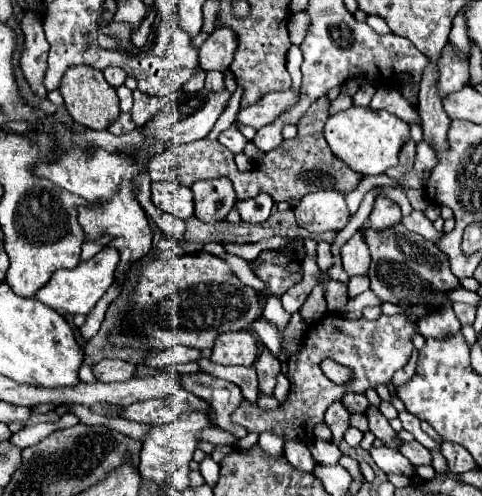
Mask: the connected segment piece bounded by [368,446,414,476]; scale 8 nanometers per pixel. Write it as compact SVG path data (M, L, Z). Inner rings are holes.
M372 446L368 452L370 452L372 460L376 462L376 466L378 466L380 470L384 470L386 474L388 474L388 472L394 472L394 474L414 476L414 474L412 474L412 468L414 468L414 466L410 466L410 462L406 462L406 460L398 454L398 450L392 450L392 448L388 448L388 446L380 446L380 448L374 448L374 446Z

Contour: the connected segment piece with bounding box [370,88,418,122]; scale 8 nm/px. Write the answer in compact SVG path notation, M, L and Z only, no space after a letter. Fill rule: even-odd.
M394 88L376 90L374 98L370 100L370 108L372 110L386 110L386 112L402 118L404 122L414 122L414 120L418 122L418 114L408 106L408 102Z

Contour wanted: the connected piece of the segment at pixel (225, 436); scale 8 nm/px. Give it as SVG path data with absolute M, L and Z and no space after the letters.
M214 426L212 428L206 428L200 434L200 438L206 440L206 442L210 442L210 444L214 444L214 446L232 446L232 448L236 448L236 444L238 444L238 438L234 434L224 432L220 428L214 428Z

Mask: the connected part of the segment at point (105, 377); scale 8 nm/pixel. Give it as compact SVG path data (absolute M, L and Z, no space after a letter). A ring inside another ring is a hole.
M102 360L92 368L92 372L100 382L122 382L134 378L136 366L124 360Z

